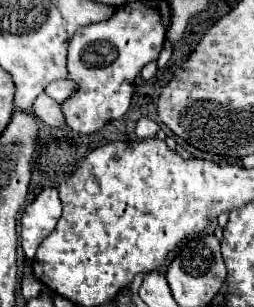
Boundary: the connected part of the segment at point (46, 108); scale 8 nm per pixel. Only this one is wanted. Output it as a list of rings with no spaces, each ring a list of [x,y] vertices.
[[[40,93],[34,101],[34,113],[40,121],[52,125],[52,127],[58,127],[58,125],[64,125],[66,119],[64,119],[64,113],[62,113],[62,105],[56,103],[54,99],[50,99],[46,93]]]

